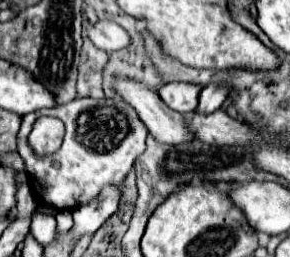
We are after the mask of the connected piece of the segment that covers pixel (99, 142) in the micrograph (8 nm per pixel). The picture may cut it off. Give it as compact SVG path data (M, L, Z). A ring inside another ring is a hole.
M75 99L67 105L39 109L23 117L17 143L19 154L25 162L25 171L29 175L33 195L39 205L51 207L55 211L73 211L81 205L91 203L97 195L113 185L123 191L123 181L133 169L135 159L145 151L147 129L133 109L121 99ZM49 115L65 123L65 139L57 153L39 159L31 148L27 147L27 135L37 117Z

